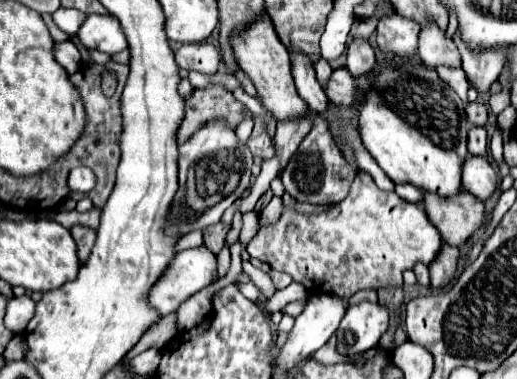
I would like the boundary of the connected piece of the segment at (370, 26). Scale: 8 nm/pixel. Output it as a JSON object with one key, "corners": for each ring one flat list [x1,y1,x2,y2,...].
{"corners":[[357,18,351,26,351,38,369,38,369,34,377,28,377,18]]}

